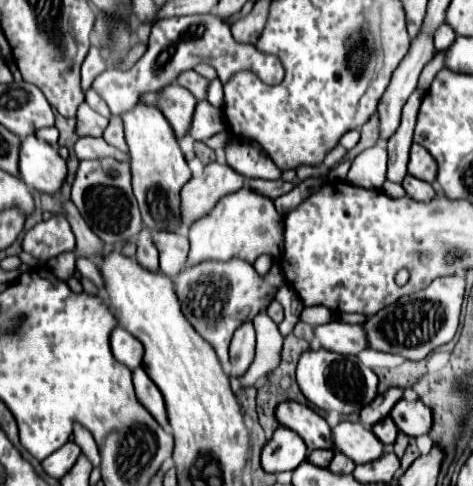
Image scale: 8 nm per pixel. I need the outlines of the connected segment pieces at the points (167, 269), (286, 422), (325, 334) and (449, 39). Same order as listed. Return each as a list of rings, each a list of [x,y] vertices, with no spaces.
[[[158,231],[152,234],[152,239],[159,252],[159,269],[168,277],[176,277],[188,259],[188,237],[170,231]]]
[[[284,401],[276,407],[274,415],[282,427],[296,431],[304,439],[308,451],[334,447],[330,425],[308,405],[296,401]]]
[[[330,321],[326,325],[314,327],[316,339],[324,349],[342,353],[342,355],[358,355],[368,347],[368,339],[362,325],[348,325],[342,321]]]
[[[442,25],[438,31],[436,31],[436,37],[434,37],[434,45],[438,51],[444,51],[448,49],[456,39],[456,33],[452,33],[452,29],[448,25]]]

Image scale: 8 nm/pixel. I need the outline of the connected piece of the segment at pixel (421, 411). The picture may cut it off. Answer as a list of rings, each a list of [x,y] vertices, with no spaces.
[[[398,401],[390,413],[396,427],[408,437],[428,435],[432,429],[432,411],[422,401]]]

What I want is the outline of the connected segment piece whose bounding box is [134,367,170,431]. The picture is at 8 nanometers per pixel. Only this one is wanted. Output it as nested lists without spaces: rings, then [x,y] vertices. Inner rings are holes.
[[[134,369],[134,387],[136,387],[136,395],[140,399],[140,403],[152,413],[152,417],[166,429],[170,431],[168,425],[168,413],[166,413],[166,405],[164,405],[164,397],[162,393],[156,389],[156,385],[152,383],[152,379],[146,375],[146,371]]]

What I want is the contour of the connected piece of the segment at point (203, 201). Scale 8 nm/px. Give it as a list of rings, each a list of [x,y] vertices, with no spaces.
[[[208,163],[200,177],[192,177],[182,189],[182,221],[192,225],[214,209],[214,205],[228,193],[238,191],[244,177],[222,163]]]

